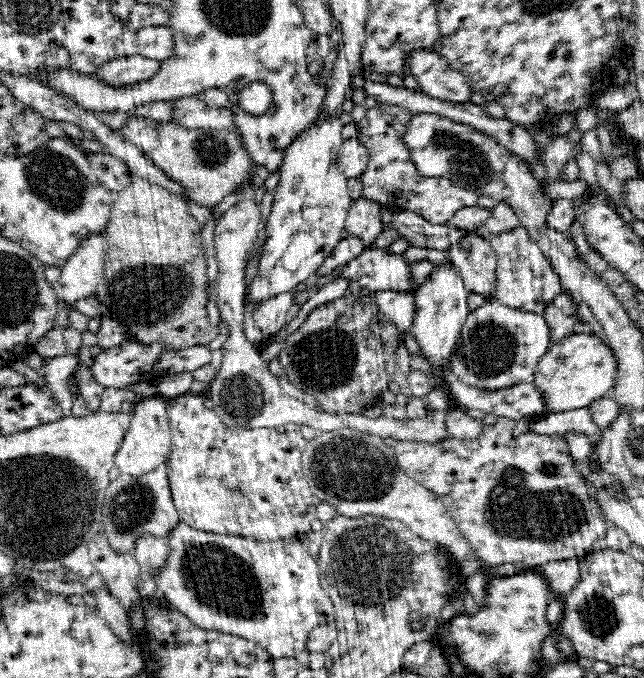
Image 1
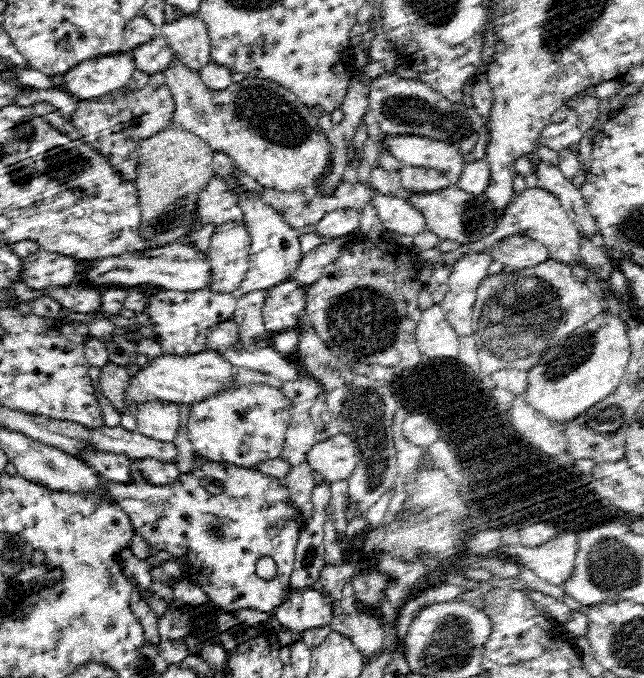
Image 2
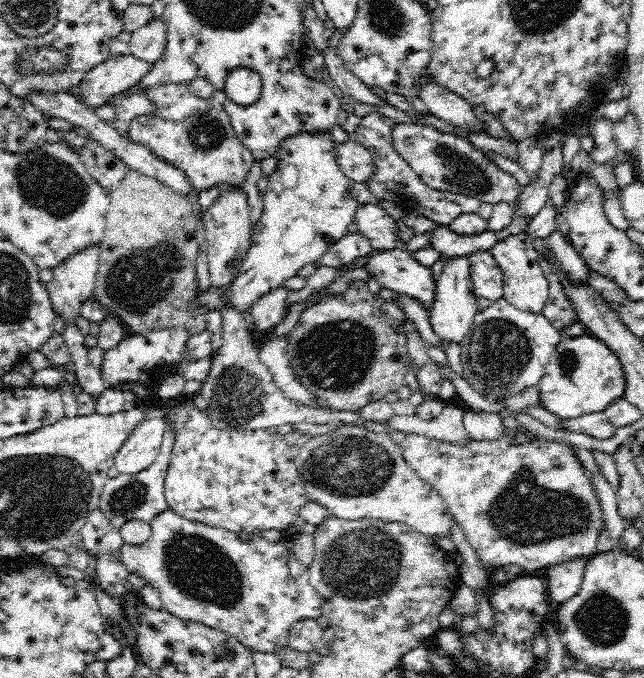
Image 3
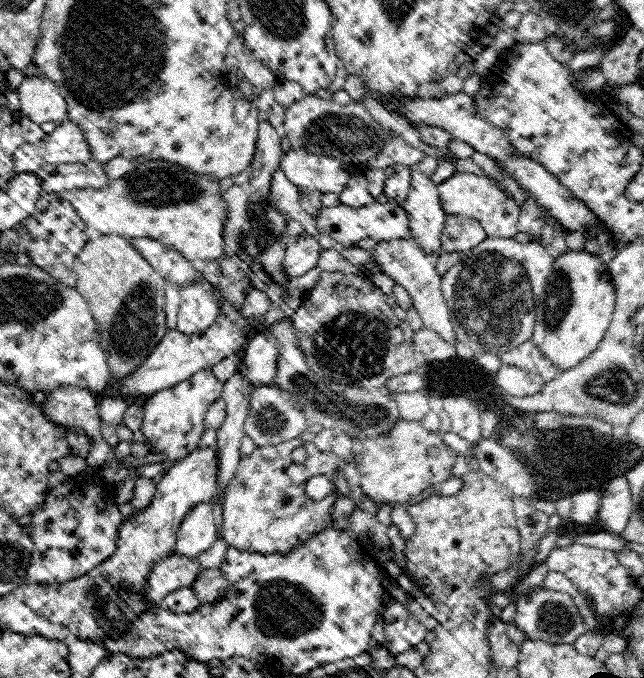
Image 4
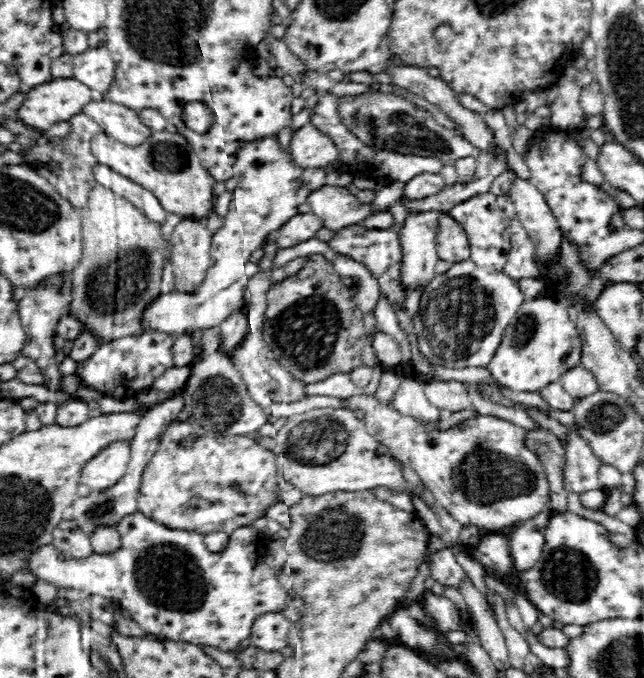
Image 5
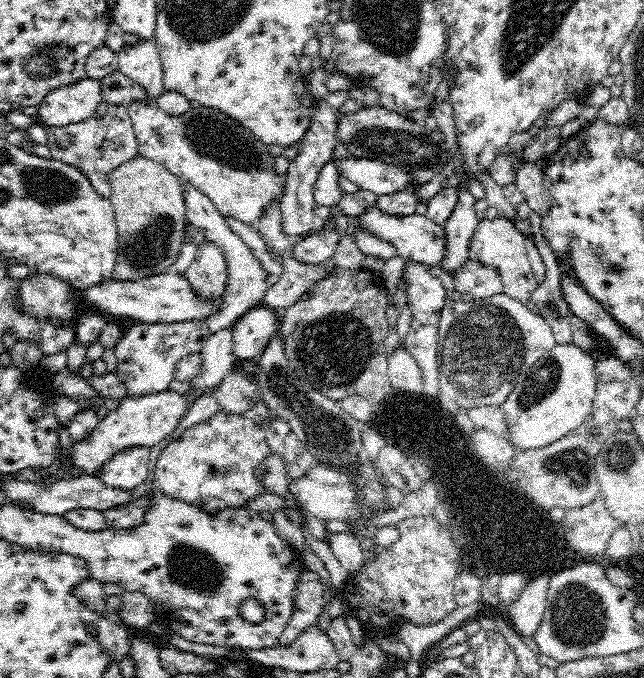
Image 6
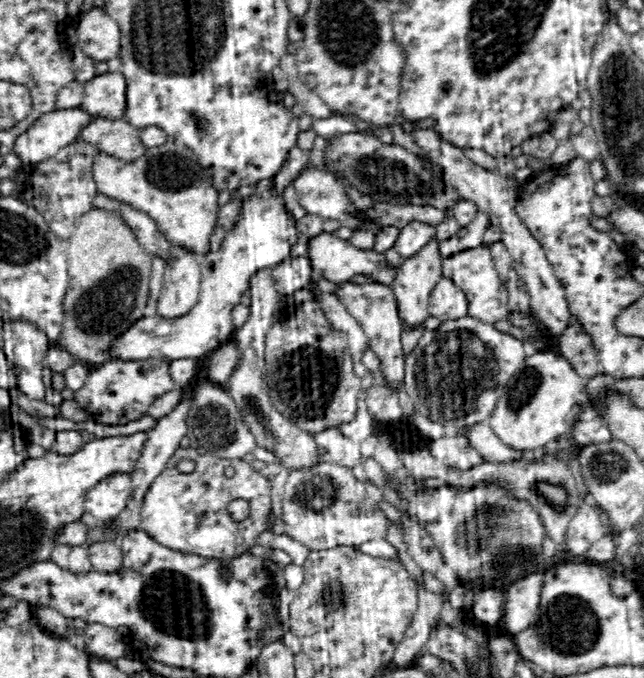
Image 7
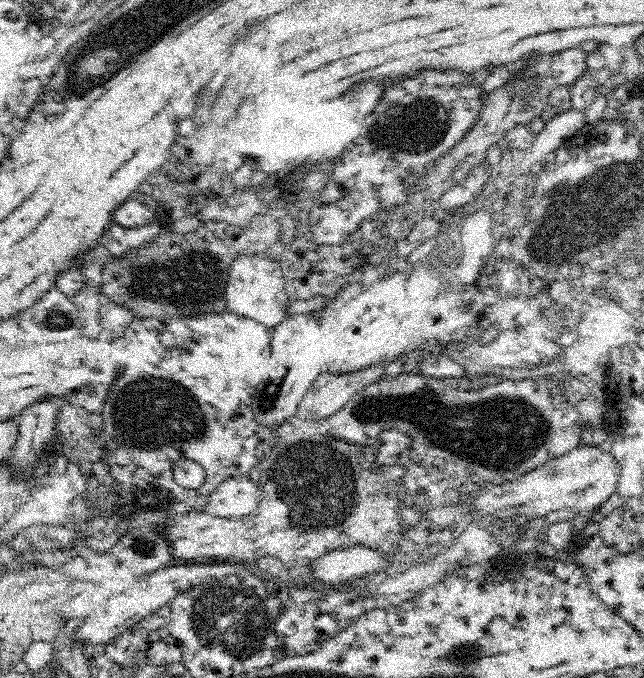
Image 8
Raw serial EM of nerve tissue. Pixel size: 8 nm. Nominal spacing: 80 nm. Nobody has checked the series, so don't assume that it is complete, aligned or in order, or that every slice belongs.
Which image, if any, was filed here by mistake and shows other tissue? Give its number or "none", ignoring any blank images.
8

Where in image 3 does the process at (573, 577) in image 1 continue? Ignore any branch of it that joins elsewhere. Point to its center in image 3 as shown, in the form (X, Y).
(564, 581)

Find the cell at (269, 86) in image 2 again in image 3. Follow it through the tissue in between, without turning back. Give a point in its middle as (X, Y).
(207, 148)

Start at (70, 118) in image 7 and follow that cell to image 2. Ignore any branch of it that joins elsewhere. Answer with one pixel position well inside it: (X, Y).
(99, 76)

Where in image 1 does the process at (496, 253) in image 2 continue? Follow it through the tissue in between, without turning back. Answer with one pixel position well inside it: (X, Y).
(474, 257)

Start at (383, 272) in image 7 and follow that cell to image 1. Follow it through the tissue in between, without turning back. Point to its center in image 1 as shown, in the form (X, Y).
(363, 219)

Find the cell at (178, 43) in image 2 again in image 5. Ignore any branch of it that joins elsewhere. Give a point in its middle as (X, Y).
(94, 70)

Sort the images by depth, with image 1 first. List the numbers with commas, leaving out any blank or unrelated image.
1, 3, 5, 7, 4, 6, 2

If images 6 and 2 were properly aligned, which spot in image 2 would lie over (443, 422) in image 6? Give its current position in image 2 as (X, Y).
(475, 384)

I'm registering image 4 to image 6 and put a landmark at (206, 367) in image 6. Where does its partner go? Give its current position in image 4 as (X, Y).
(232, 408)

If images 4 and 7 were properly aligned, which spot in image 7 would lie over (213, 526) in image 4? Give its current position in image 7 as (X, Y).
(128, 501)

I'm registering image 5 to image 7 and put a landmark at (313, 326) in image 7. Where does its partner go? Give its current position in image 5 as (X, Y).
(318, 275)

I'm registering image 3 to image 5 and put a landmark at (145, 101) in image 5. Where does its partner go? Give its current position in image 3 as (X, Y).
(193, 72)

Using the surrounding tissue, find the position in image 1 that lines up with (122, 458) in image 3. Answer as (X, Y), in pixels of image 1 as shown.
(123, 461)

